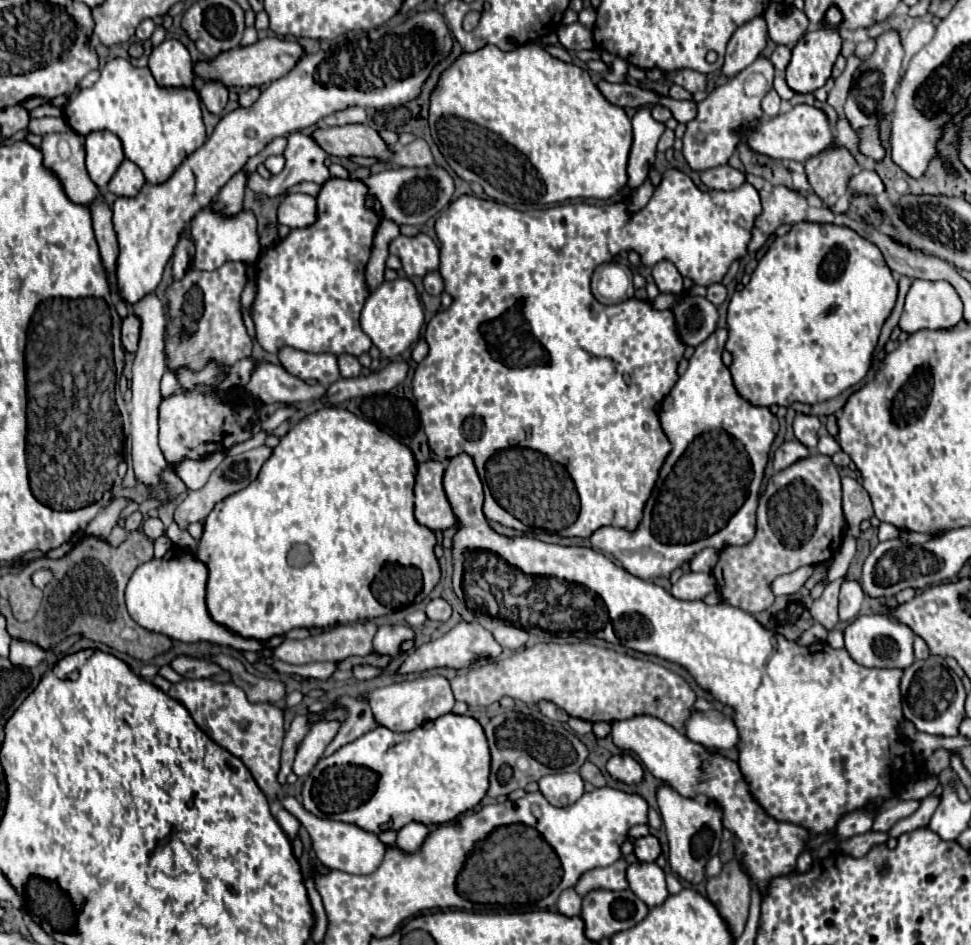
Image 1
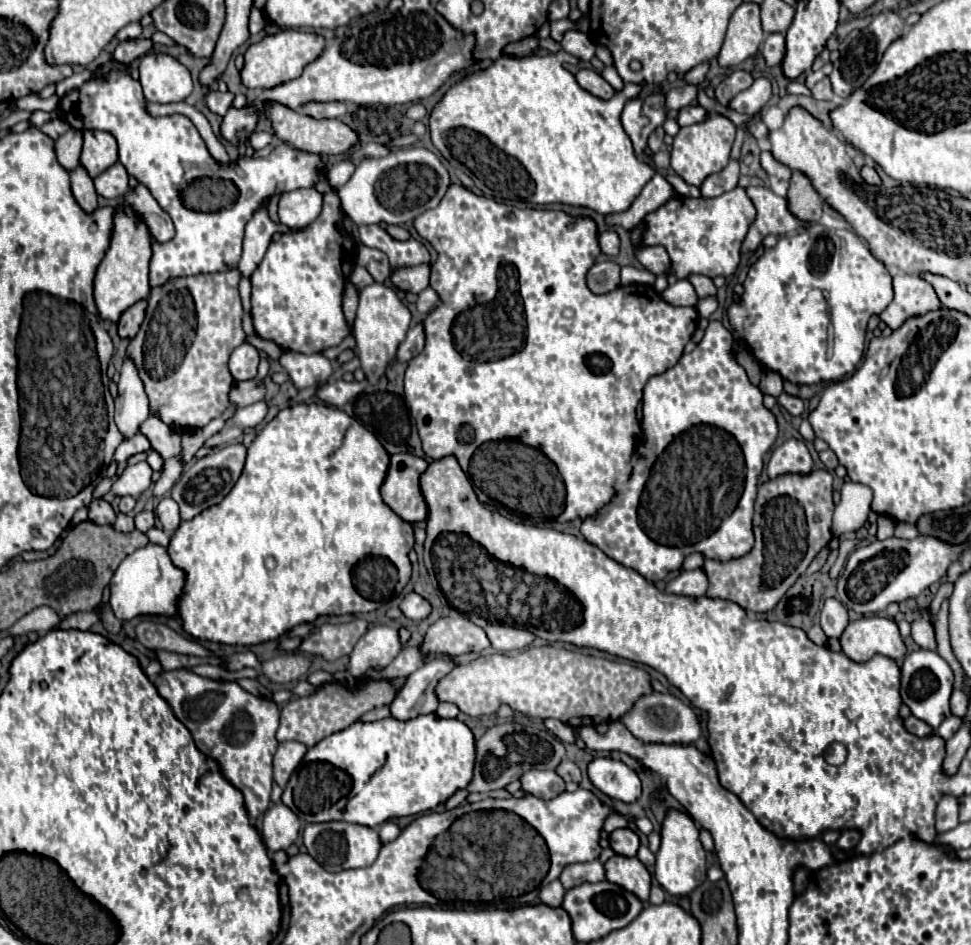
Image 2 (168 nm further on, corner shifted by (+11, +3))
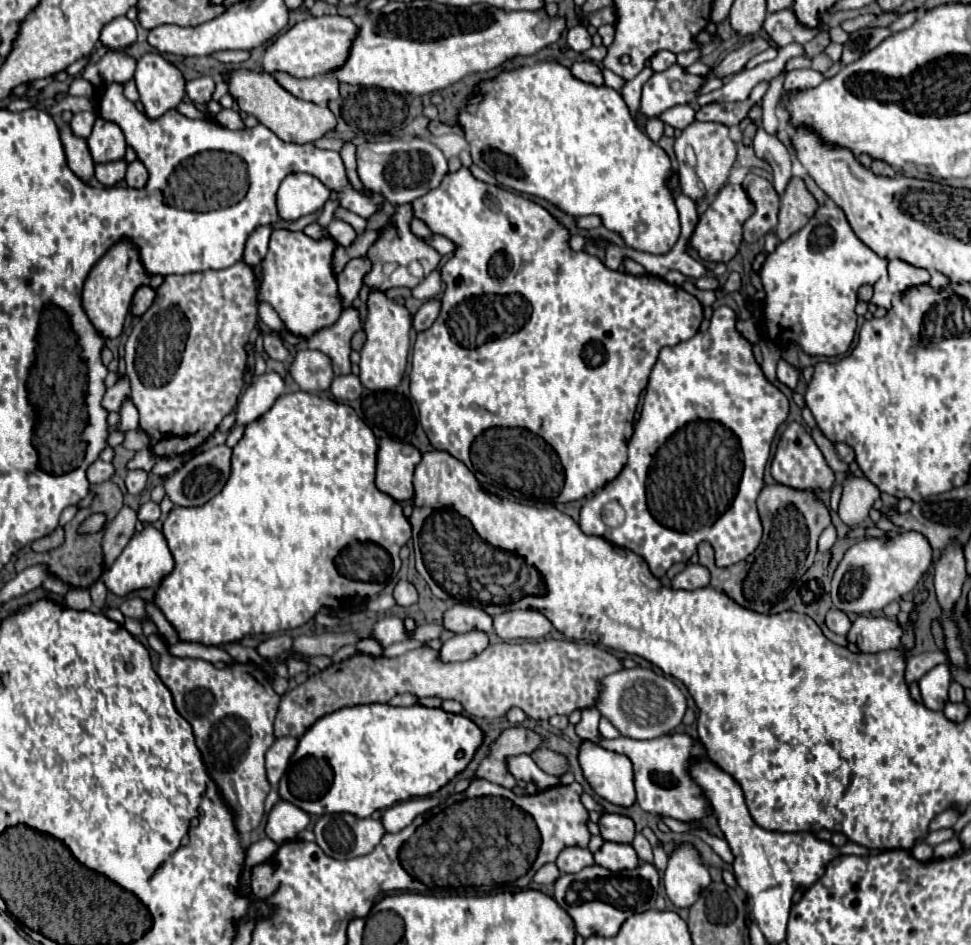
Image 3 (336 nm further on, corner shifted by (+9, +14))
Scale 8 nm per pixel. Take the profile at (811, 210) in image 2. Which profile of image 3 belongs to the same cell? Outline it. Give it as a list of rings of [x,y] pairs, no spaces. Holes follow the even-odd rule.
[[[791,178],[785,194],[781,196],[781,212],[779,212],[779,224],[777,224],[777,238],[785,240],[793,232],[801,230],[805,222],[817,212],[819,202],[815,196],[807,190],[805,182],[801,178]]]

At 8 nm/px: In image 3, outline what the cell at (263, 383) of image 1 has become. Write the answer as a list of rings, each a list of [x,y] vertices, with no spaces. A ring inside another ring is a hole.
[[[345,374],[345,376],[335,376],[333,382],[331,382],[331,394],[337,398],[337,400],[355,400],[361,396],[363,392],[363,386],[361,386],[361,380],[359,376],[355,374]]]

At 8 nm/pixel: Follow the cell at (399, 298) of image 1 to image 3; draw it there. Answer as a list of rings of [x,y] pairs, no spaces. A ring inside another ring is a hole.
[[[379,288],[369,290],[367,298],[367,316],[363,322],[363,330],[367,334],[367,340],[361,348],[361,382],[369,390],[391,390],[401,382],[403,370],[407,366],[407,354],[409,354],[409,330],[411,330],[411,314],[409,310],[387,298],[387,294]]]

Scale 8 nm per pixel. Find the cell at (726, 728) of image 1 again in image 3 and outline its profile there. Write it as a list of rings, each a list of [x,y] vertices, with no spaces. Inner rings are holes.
[[[623,668],[617,674],[601,680],[601,698],[595,708],[601,712],[601,716],[609,718],[623,736],[651,740],[673,732],[673,728],[683,722],[687,698],[671,680],[657,676],[653,670]]]

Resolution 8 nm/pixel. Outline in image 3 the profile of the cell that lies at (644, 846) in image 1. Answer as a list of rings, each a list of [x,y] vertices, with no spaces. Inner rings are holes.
[[[603,814],[599,820],[601,836],[607,842],[621,842],[621,844],[631,844],[635,838],[635,824],[629,816],[621,814]]]

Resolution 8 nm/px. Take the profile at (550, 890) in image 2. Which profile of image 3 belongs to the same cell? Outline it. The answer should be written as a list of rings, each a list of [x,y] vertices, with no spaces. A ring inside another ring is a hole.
[[[545,864],[541,870],[537,870],[537,874],[535,874],[535,882],[537,884],[545,884],[545,886],[553,886],[555,882],[557,882],[557,878],[561,876],[561,872],[557,870],[557,866],[555,864]]]

